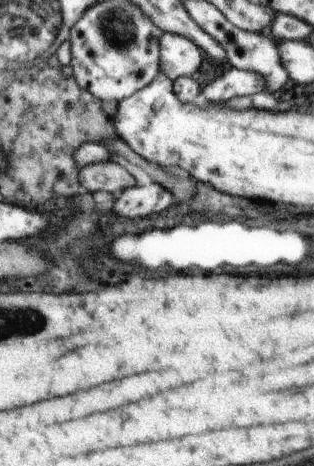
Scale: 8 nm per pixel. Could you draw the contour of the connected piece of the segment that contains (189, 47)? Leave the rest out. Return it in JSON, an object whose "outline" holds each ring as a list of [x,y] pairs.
{"outline":[[[163,32],[159,39],[159,69],[168,79],[191,76],[200,69],[202,50],[187,37]]]}

